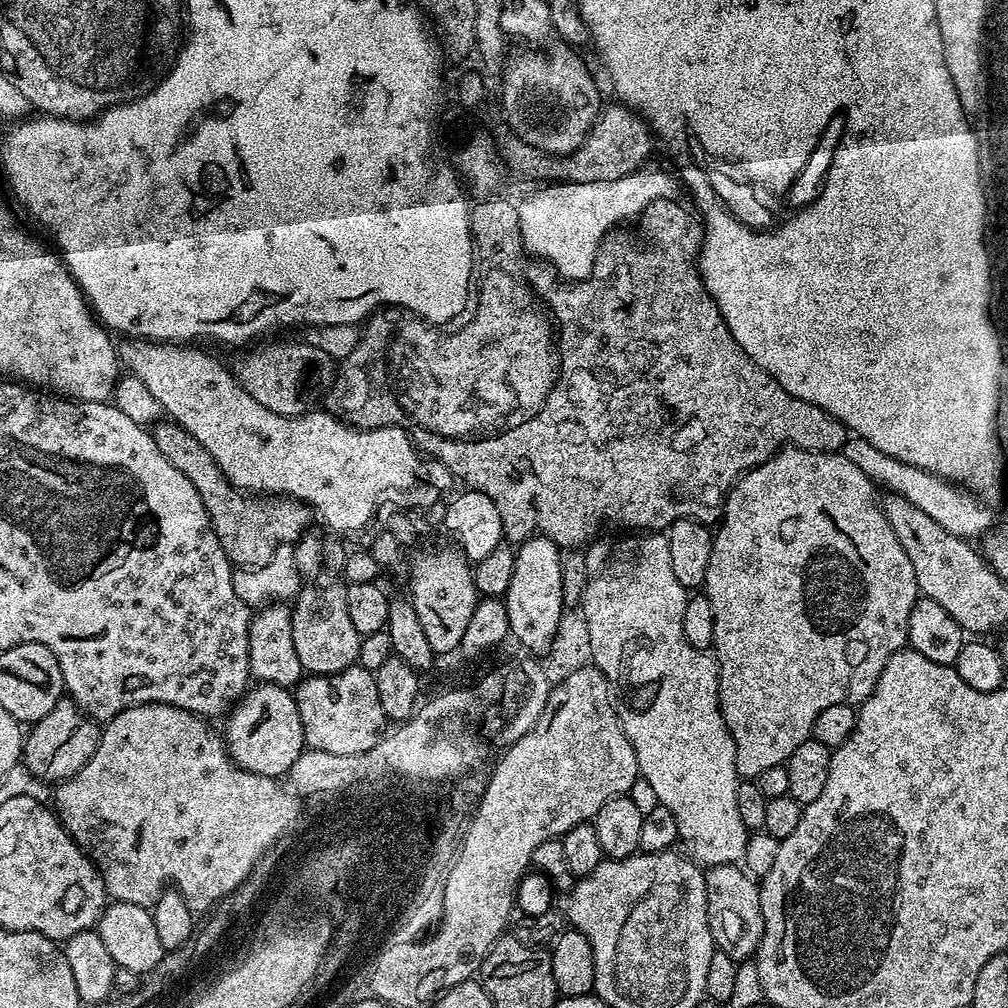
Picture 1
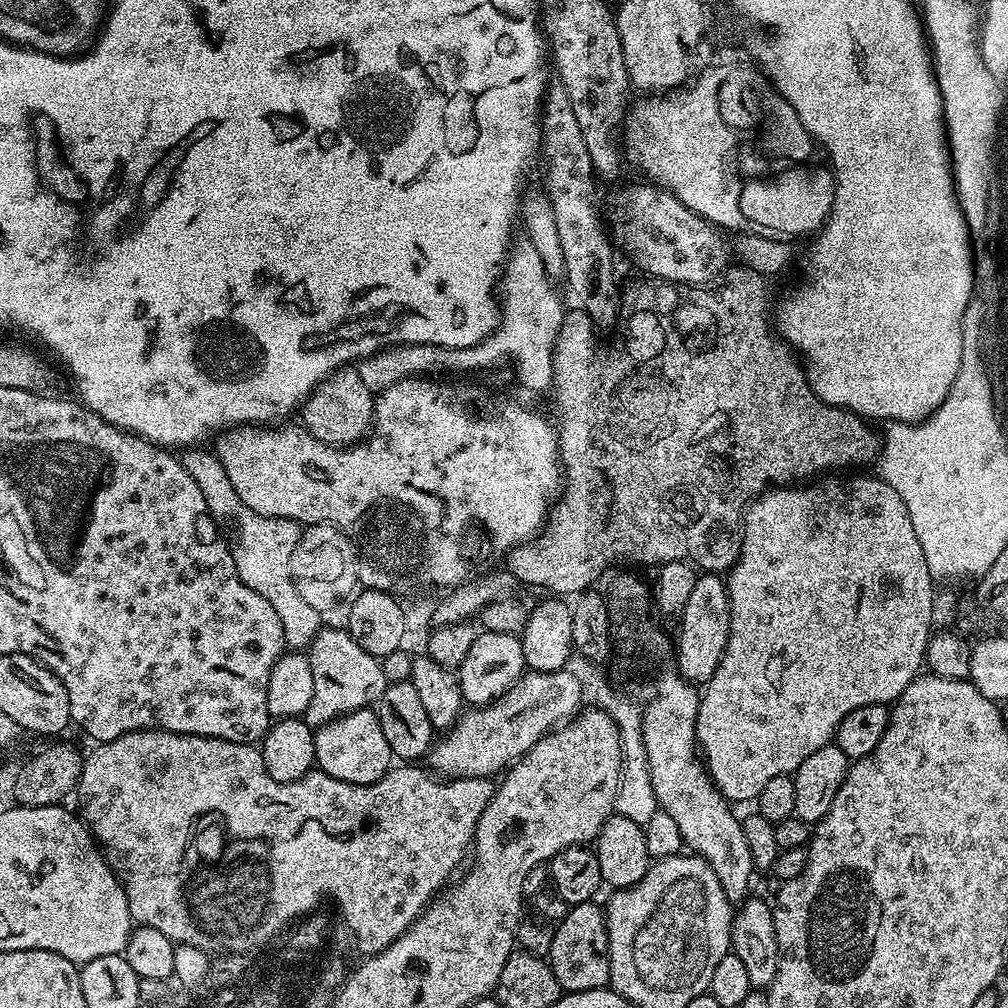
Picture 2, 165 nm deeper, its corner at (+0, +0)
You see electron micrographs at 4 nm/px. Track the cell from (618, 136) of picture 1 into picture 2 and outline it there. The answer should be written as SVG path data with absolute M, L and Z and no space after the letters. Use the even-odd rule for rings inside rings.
M699 73L699 84L687 83L671 89L663 96L650 96L646 102L629 109L622 125L622 148L627 163L642 170L651 183L672 191L688 209L694 210L704 220L715 224L721 231L732 234L753 231L750 220L744 218L740 208L740 196L744 185L740 180L741 169L726 162L726 150L732 148L732 136L722 126L716 99L714 98L715 79L710 73Z

